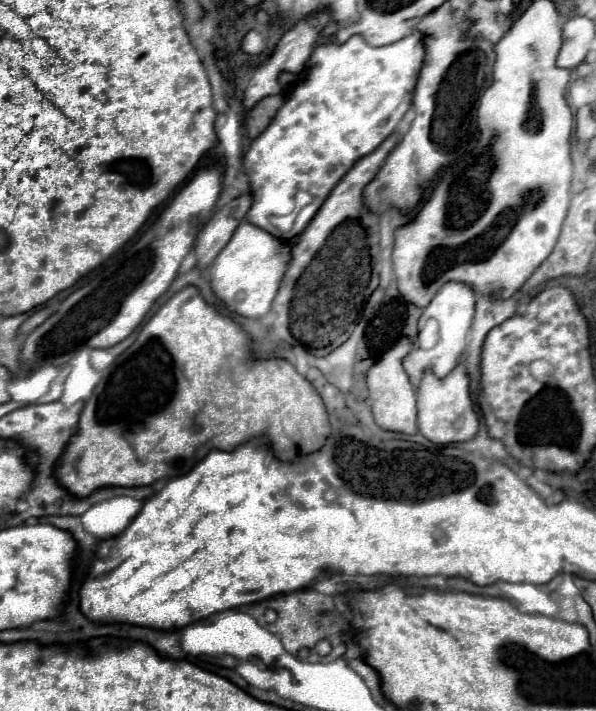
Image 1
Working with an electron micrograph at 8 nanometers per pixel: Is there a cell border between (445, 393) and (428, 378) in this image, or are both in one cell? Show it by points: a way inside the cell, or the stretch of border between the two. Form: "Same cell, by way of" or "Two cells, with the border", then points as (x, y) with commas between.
Same cell, by way of (433, 390)

